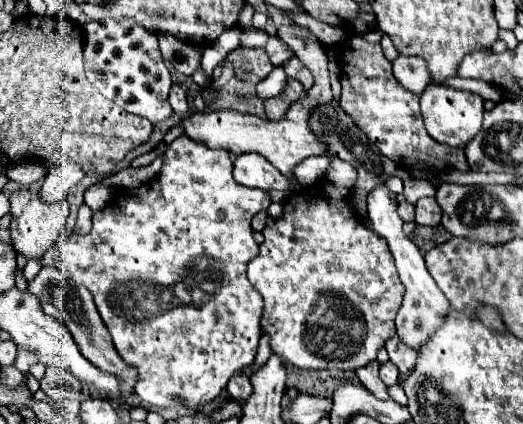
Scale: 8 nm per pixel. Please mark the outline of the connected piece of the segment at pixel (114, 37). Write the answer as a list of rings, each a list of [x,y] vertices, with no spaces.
[[[104,18],[84,24],[84,68],[94,88],[108,100],[116,102],[126,112],[148,118],[152,124],[162,122],[172,114],[168,90],[172,86],[170,70],[164,64],[158,38],[154,32],[140,26],[134,18]]]

